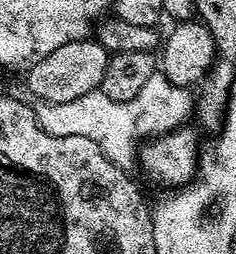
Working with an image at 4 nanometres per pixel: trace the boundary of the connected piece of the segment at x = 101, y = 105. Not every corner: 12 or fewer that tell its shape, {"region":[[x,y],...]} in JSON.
{"region":[[156,73],[132,101],[99,89],[38,101],[44,133],[88,137],[130,173],[140,141],[176,131],[196,107]]}

